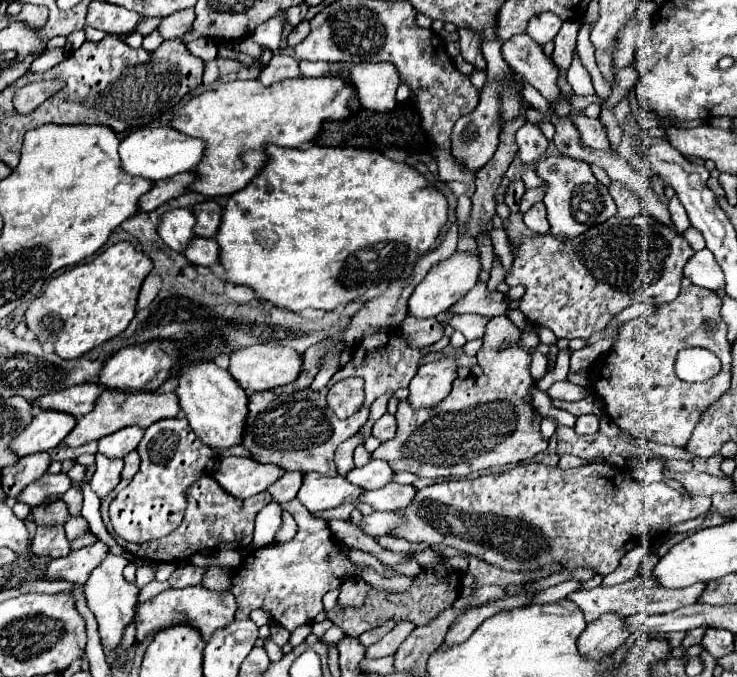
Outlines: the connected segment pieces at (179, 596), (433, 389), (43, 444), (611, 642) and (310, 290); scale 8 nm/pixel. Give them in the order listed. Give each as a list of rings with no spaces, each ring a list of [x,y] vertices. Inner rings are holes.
[[[188,586],[184,590],[170,588],[156,598],[140,604],[138,608],[138,620],[136,620],[136,640],[142,642],[148,634],[154,634],[170,624],[192,624],[200,630],[202,638],[208,640],[216,630],[222,630],[222,626],[228,626],[234,620],[236,614],[236,598],[230,592],[214,592],[204,586]]]
[[[440,358],[418,368],[410,382],[410,406],[432,408],[450,394],[452,382],[456,378],[456,364],[452,358]]]
[[[40,410],[34,414],[34,420],[12,440],[10,448],[18,456],[48,452],[56,448],[74,426],[76,418],[70,414],[58,410]]]
[[[602,614],[596,622],[590,622],[578,640],[578,650],[586,656],[598,658],[600,654],[612,652],[628,640],[624,618],[618,614]]]
[[[266,146],[266,150],[270,154],[270,160],[262,168],[262,172],[246,188],[228,196],[228,202],[222,212],[222,224],[220,224],[216,242],[220,244],[220,264],[228,272],[226,280],[232,284],[252,286],[262,300],[272,302],[274,306],[290,308],[292,312],[300,312],[304,308],[334,310],[338,306],[346,306],[354,298],[360,298],[366,290],[392,280],[392,272],[394,272],[394,280],[398,280],[400,272],[412,268],[416,264],[416,260],[434,246],[436,238],[440,236],[440,230],[448,222],[448,200],[446,200],[444,192],[438,190],[436,186],[428,184],[426,176],[420,174],[414,166],[398,164],[398,162],[386,158],[382,152],[355,147],[327,146],[310,146],[306,150],[304,148]]]

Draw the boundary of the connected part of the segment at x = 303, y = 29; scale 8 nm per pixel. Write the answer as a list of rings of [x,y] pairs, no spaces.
[[[302,20],[298,26],[294,26],[292,34],[288,34],[288,46],[294,48],[296,44],[300,44],[308,36],[308,32],[310,32],[310,24],[308,20]]]

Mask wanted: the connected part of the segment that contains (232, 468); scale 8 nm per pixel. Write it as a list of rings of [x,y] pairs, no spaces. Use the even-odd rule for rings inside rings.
[[[236,456],[220,458],[214,468],[214,478],[228,494],[236,498],[250,498],[264,492],[284,474],[286,472],[280,470],[280,466],[264,466],[256,460]]]

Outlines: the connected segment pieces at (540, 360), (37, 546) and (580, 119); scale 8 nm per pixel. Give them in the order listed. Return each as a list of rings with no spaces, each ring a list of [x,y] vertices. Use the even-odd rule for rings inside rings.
[[[534,350],[532,352],[532,378],[538,382],[546,373],[547,373],[547,358],[542,354],[542,352],[538,352],[538,350]]]
[[[38,528],[32,540],[32,550],[42,558],[60,558],[64,554],[70,554],[70,542],[60,528]]]
[[[572,114],[570,118],[572,118],[572,124],[576,126],[576,130],[580,132],[584,146],[594,148],[594,150],[608,150],[608,146],[610,146],[608,136],[598,118],[588,118],[584,114]]]

